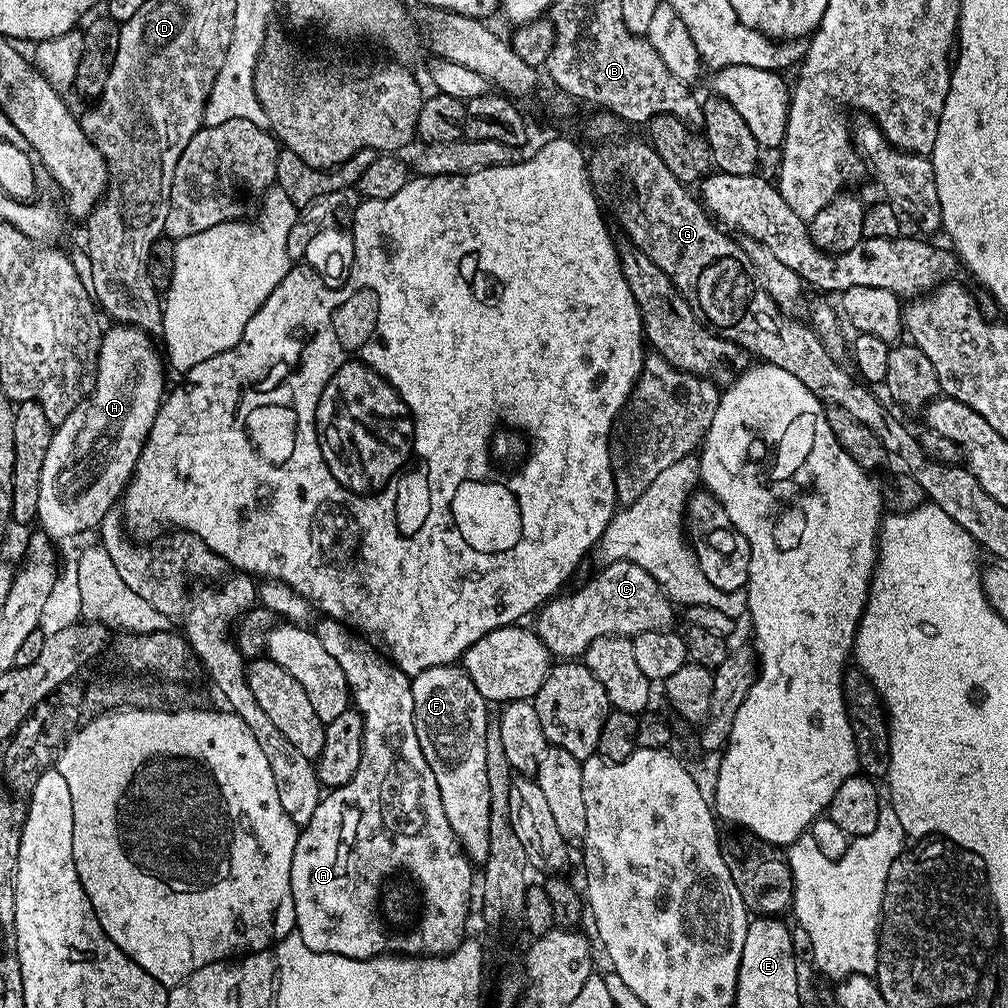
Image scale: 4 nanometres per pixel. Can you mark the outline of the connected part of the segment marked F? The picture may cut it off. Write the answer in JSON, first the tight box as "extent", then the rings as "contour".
{"extent":[411,664,490,865],"contour":[[[443,664],[430,670],[422,670],[422,674],[411,677],[414,694],[414,722],[418,734],[418,746],[422,746],[422,754],[434,770],[434,782],[438,782],[438,790],[442,794],[442,808],[446,810],[446,818],[460,840],[460,846],[468,855],[473,865],[483,865],[490,850],[490,782],[486,782],[486,726],[490,719],[489,701],[474,690],[474,682],[465,674],[463,667]]]}

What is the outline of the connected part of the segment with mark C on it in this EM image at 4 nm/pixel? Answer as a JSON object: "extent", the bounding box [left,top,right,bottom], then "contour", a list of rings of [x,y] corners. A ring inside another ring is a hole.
{"extent":[534,561,674,658],"contour":[[[615,561],[613,564],[604,564],[601,572],[589,584],[584,584],[573,596],[557,595],[539,609],[535,617],[534,631],[540,641],[548,647],[549,652],[556,658],[580,658],[594,642],[603,636],[633,637],[643,632],[658,632],[669,627],[672,620],[674,604],[655,580],[642,567],[630,561]]]}

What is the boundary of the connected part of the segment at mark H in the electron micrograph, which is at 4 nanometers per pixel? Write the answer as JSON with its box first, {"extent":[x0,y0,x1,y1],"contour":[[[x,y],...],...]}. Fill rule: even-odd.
{"extent":[36,322,166,542],"contour":[[[116,322],[111,326],[113,328],[109,332],[107,329],[100,338],[98,370],[92,393],[72,411],[66,422],[55,425],[50,450],[46,450],[46,462],[42,462],[36,520],[44,535],[56,542],[78,530],[99,528],[102,518],[107,512],[113,511],[132,479],[132,472],[136,468],[141,450],[144,449],[144,440],[166,395],[166,364],[162,359],[161,349],[152,345],[153,337],[131,324]]]}

